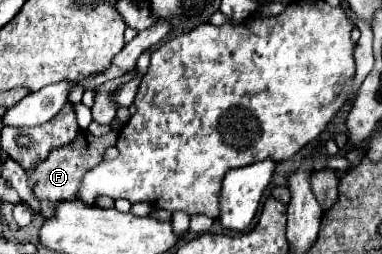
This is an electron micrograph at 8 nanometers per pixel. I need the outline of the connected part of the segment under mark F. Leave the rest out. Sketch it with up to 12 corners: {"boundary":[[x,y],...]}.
{"boundary":[[117,133],[51,149],[29,175],[29,187],[51,217],[75,199],[83,175],[99,165]]}

